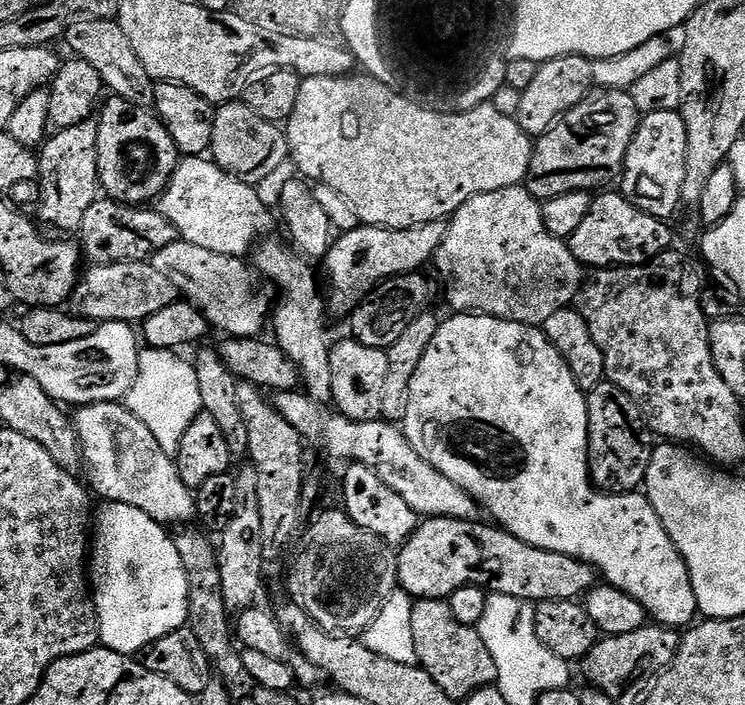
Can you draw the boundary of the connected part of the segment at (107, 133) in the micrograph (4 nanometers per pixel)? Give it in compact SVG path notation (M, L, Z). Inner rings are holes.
M109 95L103 101L98 112L98 174L107 199L133 206L151 205L170 182L181 159L174 138L155 111L136 108L120 96Z

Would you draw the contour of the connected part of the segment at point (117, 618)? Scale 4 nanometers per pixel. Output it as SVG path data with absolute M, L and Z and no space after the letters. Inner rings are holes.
M111 502L99 506L97 512L95 509L94 527L90 532L90 587L100 623L100 644L123 656L135 657L147 644L187 625L186 570L182 570L175 539L165 525L134 506Z

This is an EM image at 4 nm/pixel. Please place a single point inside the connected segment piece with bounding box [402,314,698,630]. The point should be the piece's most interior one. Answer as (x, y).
(493, 405)

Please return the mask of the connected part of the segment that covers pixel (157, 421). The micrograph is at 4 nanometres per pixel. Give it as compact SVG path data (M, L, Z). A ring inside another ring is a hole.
M145 347L140 353L138 378L126 397L126 407L134 414L134 418L146 422L146 430L154 434L158 446L162 446L164 453L170 457L175 457L182 434L186 434L190 422L194 422L202 410L198 374L195 367L180 356L183 355L167 348Z

